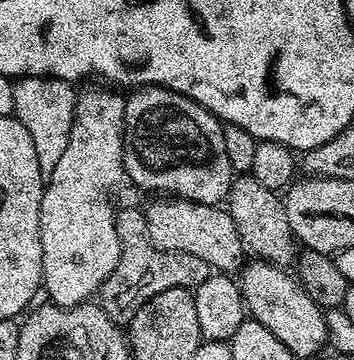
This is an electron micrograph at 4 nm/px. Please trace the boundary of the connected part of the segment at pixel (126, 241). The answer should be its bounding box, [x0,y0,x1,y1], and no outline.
[100,208,212,319]

